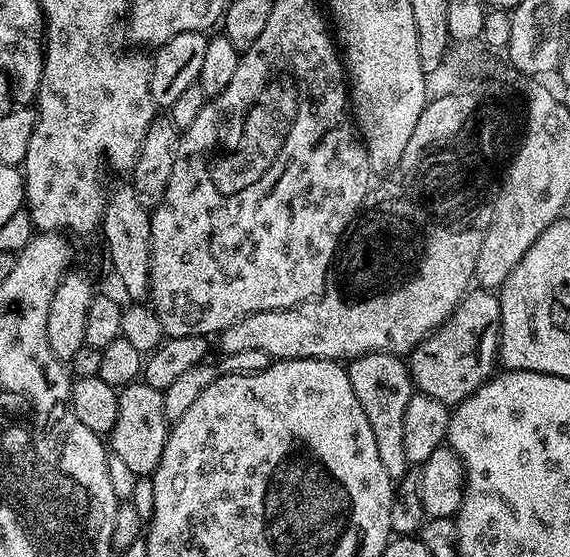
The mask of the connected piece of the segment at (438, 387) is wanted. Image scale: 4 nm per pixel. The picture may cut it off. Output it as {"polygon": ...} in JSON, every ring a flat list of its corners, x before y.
{"polygon":[[481,288,471,289,462,299,462,304,454,310,454,315,415,350,410,351,408,369,415,387,433,395,448,408,459,406,464,399,472,396,472,392,476,392,488,377,487,371,482,371,482,362,478,359,482,337,499,318,497,293]]}

